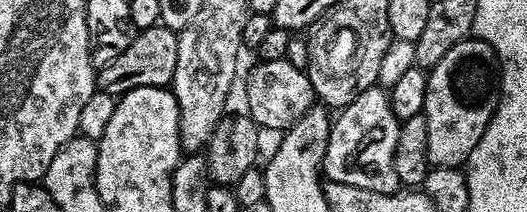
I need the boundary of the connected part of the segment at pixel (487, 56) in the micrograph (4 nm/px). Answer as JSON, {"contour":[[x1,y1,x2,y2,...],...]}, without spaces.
{"contour":[[471,36,456,44,456,48,448,48,444,60,428,73,430,79,424,111,428,124,428,160,431,167,465,167,472,156,472,148,476,148,498,107,498,53,484,40]]}

